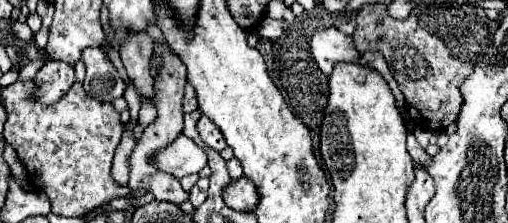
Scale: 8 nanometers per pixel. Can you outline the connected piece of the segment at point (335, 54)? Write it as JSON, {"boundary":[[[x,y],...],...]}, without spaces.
{"boundary":[[[333,26],[313,32],[311,54],[323,74],[329,74],[335,62],[357,62],[359,60],[359,52],[355,50],[351,36],[345,36]]]}

